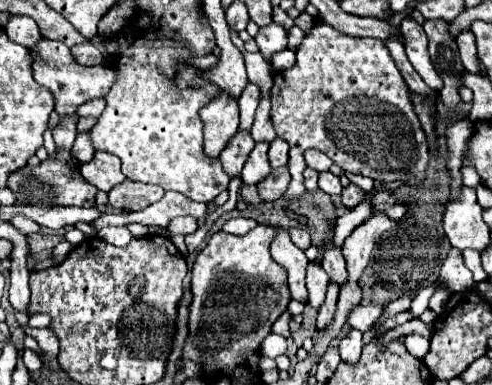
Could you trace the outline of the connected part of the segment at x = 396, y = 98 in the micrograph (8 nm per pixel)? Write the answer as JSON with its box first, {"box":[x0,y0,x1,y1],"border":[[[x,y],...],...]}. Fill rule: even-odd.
{"box":[269,21,431,201],"border":[[[317,21],[311,33],[301,41],[295,65],[273,75],[269,99],[271,123],[275,127],[275,133],[291,145],[289,173],[293,179],[285,193],[289,201],[301,199],[305,195],[303,153],[307,149],[319,149],[325,155],[329,155],[335,161],[335,165],[343,171],[371,177],[377,183],[401,181],[409,187],[421,187],[421,183],[425,181],[427,163],[431,157],[427,139],[419,119],[415,117],[415,111],[411,109],[411,101],[407,99],[407,83],[403,81],[399,69],[391,61],[391,55],[387,53],[383,41],[347,37],[331,29],[331,25],[323,25],[323,21]]]}

